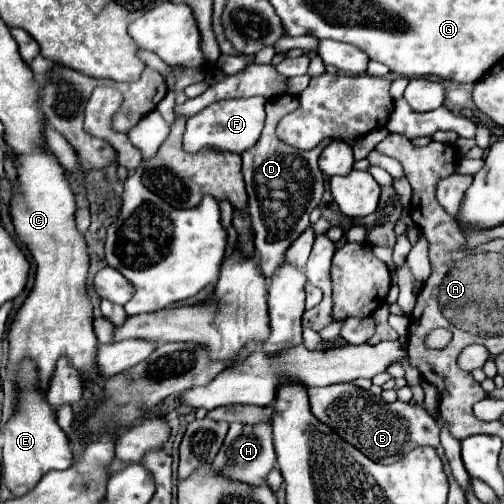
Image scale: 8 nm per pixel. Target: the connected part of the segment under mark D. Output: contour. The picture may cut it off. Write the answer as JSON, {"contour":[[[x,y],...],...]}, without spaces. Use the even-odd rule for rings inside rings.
{"contour":[[[284,94],[268,100],[266,104],[266,126],[262,130],[260,140],[242,154],[242,172],[246,180],[248,194],[248,212],[254,226],[254,246],[256,254],[260,254],[260,262],[264,262],[264,274],[268,274],[268,282],[272,272],[280,268],[284,254],[292,240],[296,240],[308,226],[308,214],[320,204],[324,194],[324,178],[318,168],[320,152],[333,140],[323,140],[314,150],[298,150],[276,138],[276,124],[282,116],[298,108],[298,98]]]}

